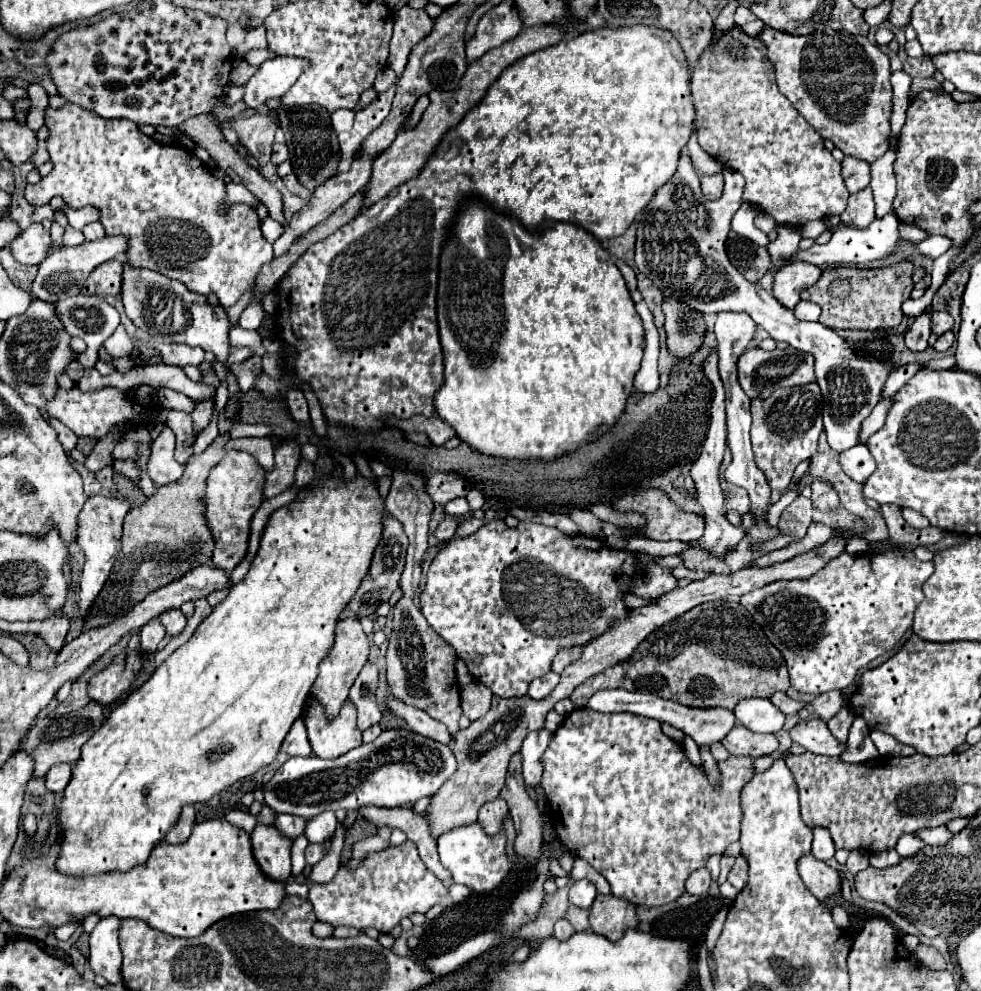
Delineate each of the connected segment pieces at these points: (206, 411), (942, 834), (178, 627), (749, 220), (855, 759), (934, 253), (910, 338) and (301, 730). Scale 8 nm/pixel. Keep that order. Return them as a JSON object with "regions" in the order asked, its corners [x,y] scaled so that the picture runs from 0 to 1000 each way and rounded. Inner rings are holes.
{"regions":[[[[210,401],[210,403],[200,405],[198,415],[196,415],[196,429],[198,429],[200,437],[206,437],[212,431],[216,417],[218,417],[218,405],[220,405],[220,401]]],[[[954,835],[954,837],[940,837],[934,839],[934,845],[938,849],[942,849],[944,853],[962,853],[964,849],[968,849],[970,841],[964,835]]],[[[171,615],[171,619],[165,619],[161,625],[169,633],[171,641],[181,641],[190,631],[190,623],[183,615]]],[[[758,205],[756,211],[750,213],[750,217],[746,219],[746,231],[750,235],[756,235],[758,239],[767,241],[772,247],[782,249],[783,248],[783,239],[781,235],[777,235],[775,231],[769,229],[769,219],[771,219],[771,209],[769,207],[762,207]]],[[[873,724],[869,734],[866,734],[862,758],[856,762],[856,768],[860,768],[860,770],[881,770],[881,768],[891,766],[893,762],[897,762],[897,760],[887,746],[887,738],[885,738],[883,730],[877,724]]],[[[950,237],[950,239],[944,239],[936,245],[930,245],[934,249],[934,253],[940,257],[940,259],[946,259],[946,261],[954,261],[958,259],[960,255],[964,255],[970,247],[970,243],[966,243],[966,239],[958,239],[958,237]]],[[[940,316],[932,322],[928,332],[922,336],[924,350],[928,354],[942,354],[946,350],[946,340],[948,340],[948,316]]],[[[308,724],[298,732],[298,736],[294,738],[290,750],[287,750],[287,760],[300,764],[300,762],[306,762],[306,764],[316,764],[318,762],[318,756],[316,756],[316,748],[312,744],[312,734],[310,734],[310,728]]]]}

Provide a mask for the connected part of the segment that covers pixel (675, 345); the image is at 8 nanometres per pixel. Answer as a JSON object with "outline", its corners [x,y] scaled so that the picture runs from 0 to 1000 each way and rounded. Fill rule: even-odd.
{"outline":[[[677,300],[675,314],[679,318],[677,332],[683,358],[697,362],[714,352],[722,332],[718,316],[707,314],[705,310],[695,310],[695,306],[685,300]]]}

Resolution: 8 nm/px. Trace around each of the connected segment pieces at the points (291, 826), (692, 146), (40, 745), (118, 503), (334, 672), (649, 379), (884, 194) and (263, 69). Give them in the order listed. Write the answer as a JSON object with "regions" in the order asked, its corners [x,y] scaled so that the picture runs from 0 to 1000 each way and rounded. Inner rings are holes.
{"regions":[[[[283,820],[281,822],[281,828],[279,828],[279,835],[294,847],[300,847],[304,843],[310,841],[310,835],[312,835],[312,826],[308,824],[298,824],[298,822],[292,822],[292,820]]],[[[707,130],[707,132],[705,132],[705,136],[703,136],[703,142],[701,142],[701,146],[699,146],[699,154],[703,154],[707,169],[709,169],[716,177],[736,175],[736,171],[738,171],[730,160],[726,160],[726,158],[724,158],[724,156],[722,156],[714,146],[712,146],[709,130]]],[[[92,707],[84,715],[61,721],[61,724],[37,726],[24,746],[24,756],[27,756],[27,760],[31,760],[31,764],[37,770],[35,784],[45,784],[49,780],[49,776],[57,770],[73,770],[75,772],[82,766],[82,754],[96,742],[98,734],[102,736],[104,730],[106,730],[106,717],[104,717],[104,711],[98,707]]],[[[92,499],[86,508],[86,514],[82,516],[82,532],[80,532],[80,550],[88,558],[88,568],[84,576],[82,586],[82,619],[88,621],[92,610],[96,608],[98,600],[106,592],[114,570],[122,558],[122,538],[124,538],[124,526],[130,518],[133,508],[126,502],[106,502],[106,499]]],[[[355,623],[345,627],[338,655],[334,657],[334,663],[330,663],[330,669],[326,669],[326,681],[322,683],[322,689],[316,695],[316,703],[328,711],[334,728],[338,728],[347,719],[351,707],[355,705],[355,695],[359,693],[359,687],[365,683],[367,675],[375,667],[375,655],[377,655],[377,645],[369,637],[365,623]]],[[[656,304],[648,306],[648,314],[652,316],[659,332],[659,352],[656,352],[656,364],[646,381],[646,391],[652,397],[665,397],[673,388],[671,361],[673,356],[672,336],[669,334],[665,316]]],[[[915,144],[909,150],[905,150],[897,160],[893,160],[889,164],[887,189],[891,193],[893,217],[895,219],[909,213],[909,203],[911,203],[911,197],[913,197],[913,181],[911,181],[913,154],[915,154]]],[[[277,58],[263,66],[263,72],[249,88],[249,104],[255,110],[263,110],[271,100],[287,98],[314,68],[314,62],[302,58]]]]}

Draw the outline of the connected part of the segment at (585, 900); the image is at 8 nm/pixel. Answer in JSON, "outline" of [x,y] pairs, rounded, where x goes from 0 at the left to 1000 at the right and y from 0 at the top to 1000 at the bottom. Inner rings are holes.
{"outline":[[[593,887],[593,889],[583,891],[583,895],[581,895],[581,913],[599,917],[603,913],[606,905],[608,905],[608,895],[601,889]]]}

